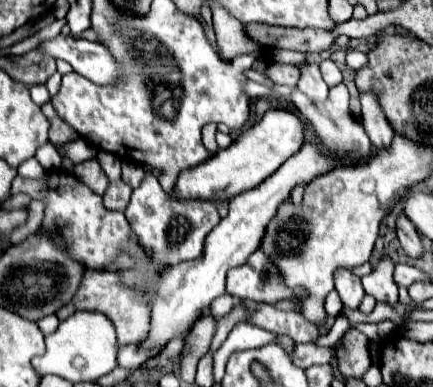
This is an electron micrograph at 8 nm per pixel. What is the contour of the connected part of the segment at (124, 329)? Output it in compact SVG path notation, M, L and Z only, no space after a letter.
M109 267L103 273L87 269L83 273L83 281L81 281L77 295L73 297L71 303L67 303L63 309L57 311L57 317L67 319L69 315L73 315L77 311L99 311L113 321L117 339L121 339L121 347L125 347L125 345L137 343L139 339L143 339L147 335L147 331L149 331L149 307L147 305L149 303L145 303L145 301L149 301L151 297L145 297L145 293L139 293L139 297L137 297L135 291L121 287L113 273L115 271L109 271Z

